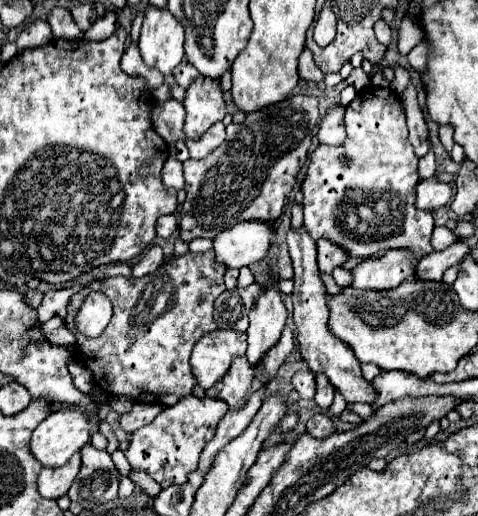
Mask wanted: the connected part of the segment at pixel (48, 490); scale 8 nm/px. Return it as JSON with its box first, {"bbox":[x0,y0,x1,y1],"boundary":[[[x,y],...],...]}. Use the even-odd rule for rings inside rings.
{"bbox":[39,452,81,500],"boundary":[[[75,452],[75,456],[71,456],[71,460],[63,468],[43,468],[39,474],[39,494],[43,498],[57,500],[71,488],[79,468],[81,468],[79,452]]]}

